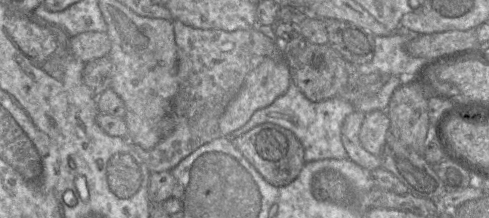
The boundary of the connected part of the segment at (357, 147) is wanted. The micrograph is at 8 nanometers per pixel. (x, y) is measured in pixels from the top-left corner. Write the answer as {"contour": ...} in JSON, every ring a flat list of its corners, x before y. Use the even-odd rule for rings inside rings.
{"contour":[[354,111,342,126,341,139,348,158,359,166,372,171,382,166,382,157,366,151,360,143,359,132,366,113]]}

